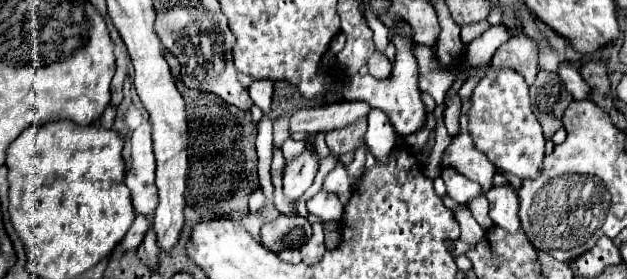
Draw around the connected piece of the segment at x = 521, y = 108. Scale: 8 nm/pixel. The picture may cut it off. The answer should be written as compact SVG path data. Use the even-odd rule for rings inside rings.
M489 66L487 76L473 90L473 106L469 110L469 130L475 146L503 172L519 178L535 178L541 170L545 156L545 136L531 110L529 88L513 70L493 70Z

